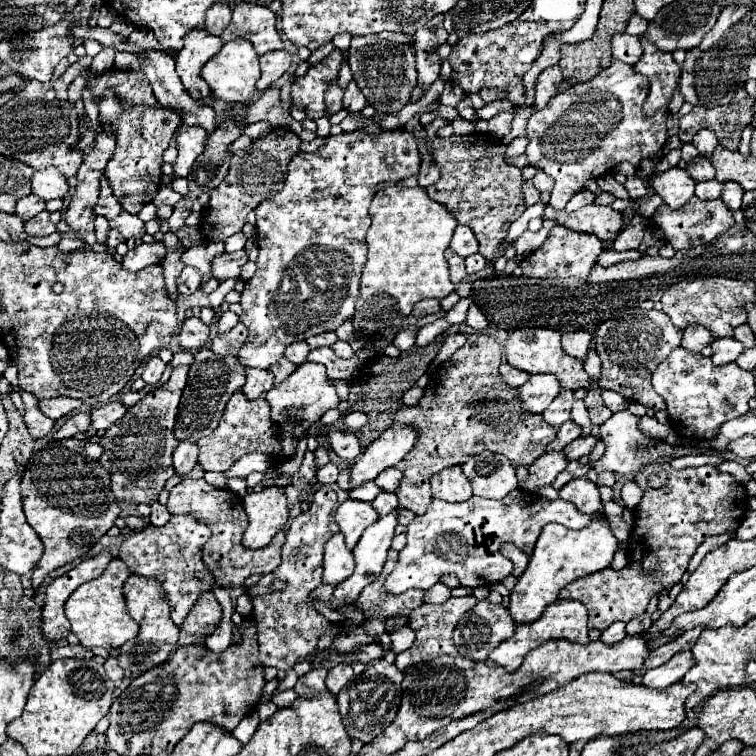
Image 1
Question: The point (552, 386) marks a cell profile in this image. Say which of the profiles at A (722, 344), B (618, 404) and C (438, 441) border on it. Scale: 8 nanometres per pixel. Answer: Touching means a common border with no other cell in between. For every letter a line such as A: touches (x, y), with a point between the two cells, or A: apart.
A: apart
B: apart
C: touches (523, 405)

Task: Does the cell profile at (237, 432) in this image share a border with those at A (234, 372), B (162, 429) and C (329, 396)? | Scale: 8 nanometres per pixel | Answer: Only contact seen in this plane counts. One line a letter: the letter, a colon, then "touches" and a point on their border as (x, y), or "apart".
A: touches (221, 416)
B: apart
C: touches (276, 425)

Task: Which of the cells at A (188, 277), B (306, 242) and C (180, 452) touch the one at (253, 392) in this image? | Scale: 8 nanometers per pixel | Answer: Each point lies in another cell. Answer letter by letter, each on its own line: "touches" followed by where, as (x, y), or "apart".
A: apart
B: touches (256, 367)
C: apart

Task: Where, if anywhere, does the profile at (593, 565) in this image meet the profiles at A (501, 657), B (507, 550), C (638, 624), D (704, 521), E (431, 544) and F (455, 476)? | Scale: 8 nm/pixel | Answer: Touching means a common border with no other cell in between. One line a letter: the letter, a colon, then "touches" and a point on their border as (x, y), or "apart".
A: touches (540, 616)
B: touches (526, 566)
C: apart
D: touches (580, 577)
E: touches (565, 526)
F: apart

